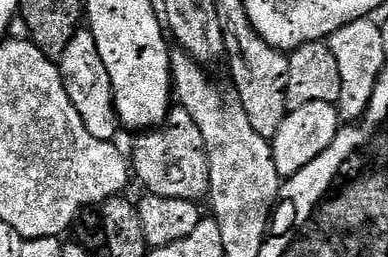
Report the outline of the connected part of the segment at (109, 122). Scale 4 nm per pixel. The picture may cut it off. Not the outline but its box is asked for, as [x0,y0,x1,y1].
[60,28,120,142]

